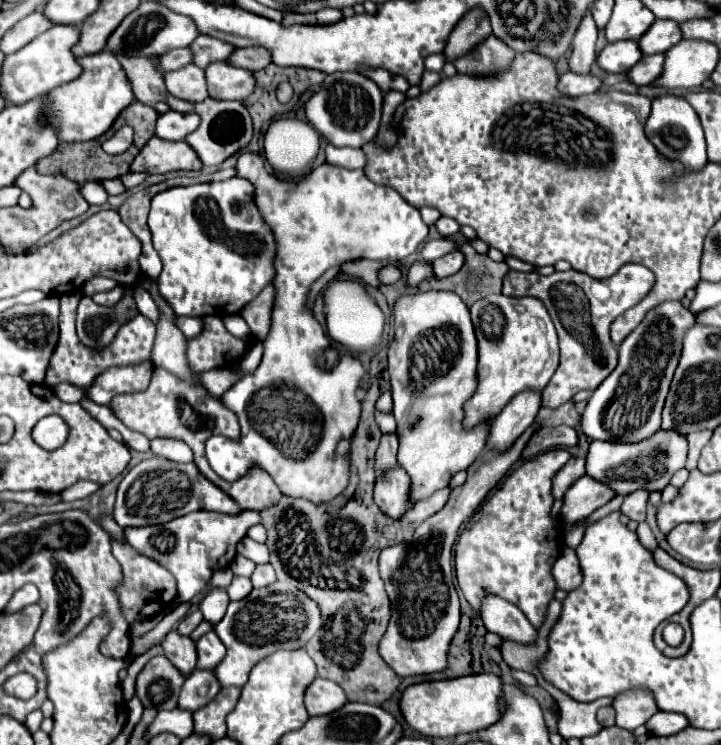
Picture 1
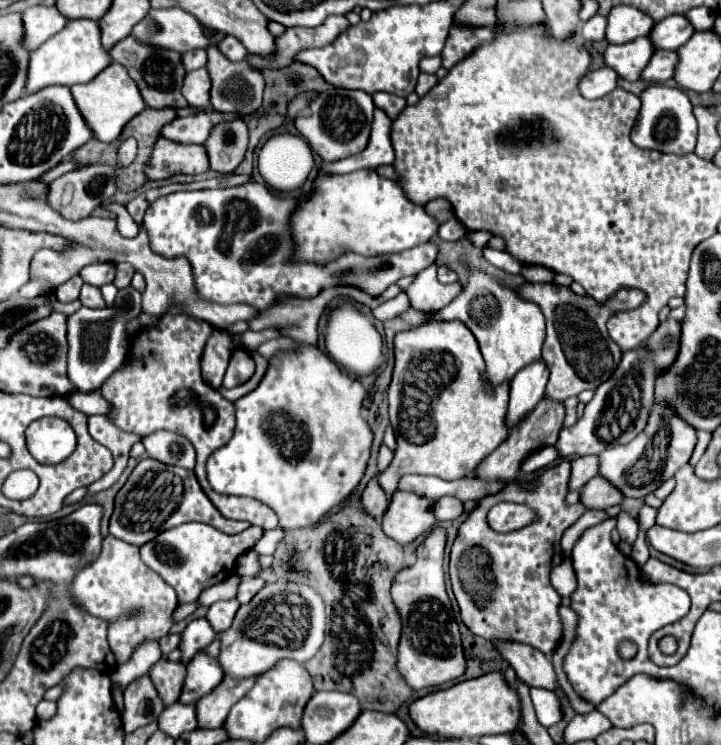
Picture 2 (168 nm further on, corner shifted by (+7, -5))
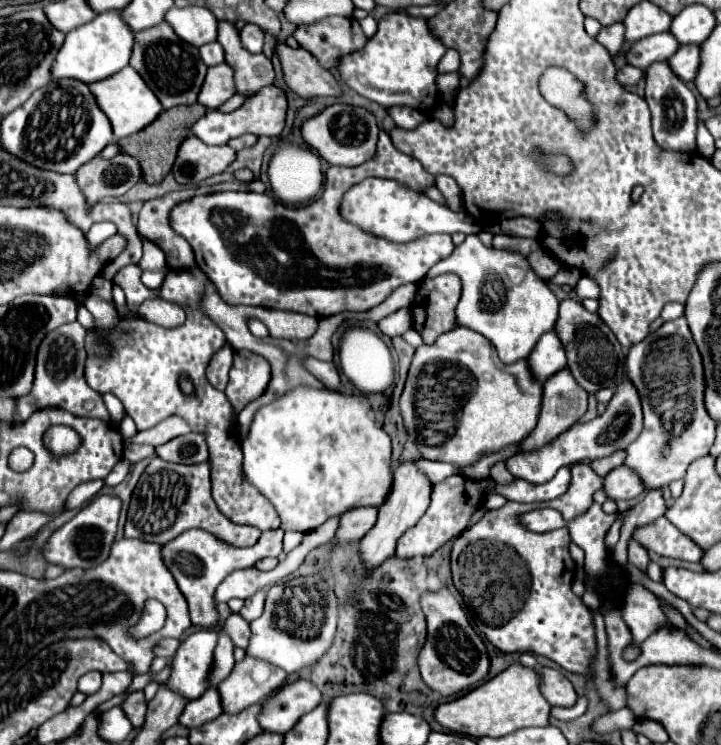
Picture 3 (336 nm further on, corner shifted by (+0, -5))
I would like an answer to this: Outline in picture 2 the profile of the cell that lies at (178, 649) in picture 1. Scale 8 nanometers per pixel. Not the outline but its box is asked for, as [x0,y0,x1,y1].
[149,657,185,705]

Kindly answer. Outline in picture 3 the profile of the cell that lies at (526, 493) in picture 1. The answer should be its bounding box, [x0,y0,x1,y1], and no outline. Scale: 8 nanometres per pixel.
[450,463,604,673]

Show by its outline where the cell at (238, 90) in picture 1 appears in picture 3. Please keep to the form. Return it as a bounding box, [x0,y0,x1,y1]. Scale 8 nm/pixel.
[218,21,274,97]

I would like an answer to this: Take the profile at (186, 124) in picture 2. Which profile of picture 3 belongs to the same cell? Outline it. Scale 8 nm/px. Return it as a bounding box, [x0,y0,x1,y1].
[192,85,286,145]

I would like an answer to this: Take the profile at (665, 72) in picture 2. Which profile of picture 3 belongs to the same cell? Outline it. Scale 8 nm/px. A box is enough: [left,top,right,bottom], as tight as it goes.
[668,45,700,81]

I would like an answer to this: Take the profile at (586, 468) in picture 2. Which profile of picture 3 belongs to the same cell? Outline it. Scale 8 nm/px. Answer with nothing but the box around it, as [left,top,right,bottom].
[590,451,624,477]

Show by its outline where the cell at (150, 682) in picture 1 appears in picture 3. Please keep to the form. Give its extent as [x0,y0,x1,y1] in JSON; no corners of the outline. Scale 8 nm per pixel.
[120,691,146,727]

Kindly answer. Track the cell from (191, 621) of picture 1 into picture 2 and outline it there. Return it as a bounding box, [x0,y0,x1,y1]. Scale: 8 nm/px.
[159,633,181,655]

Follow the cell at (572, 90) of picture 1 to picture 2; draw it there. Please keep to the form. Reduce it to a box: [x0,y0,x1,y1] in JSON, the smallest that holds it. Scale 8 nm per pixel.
[577,67,619,99]

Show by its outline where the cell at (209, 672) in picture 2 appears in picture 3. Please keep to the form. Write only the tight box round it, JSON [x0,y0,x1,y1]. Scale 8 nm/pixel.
[212,631,234,687]

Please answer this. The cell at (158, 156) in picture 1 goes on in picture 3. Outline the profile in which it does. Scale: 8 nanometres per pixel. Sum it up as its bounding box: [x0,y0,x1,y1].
[172,135,236,185]

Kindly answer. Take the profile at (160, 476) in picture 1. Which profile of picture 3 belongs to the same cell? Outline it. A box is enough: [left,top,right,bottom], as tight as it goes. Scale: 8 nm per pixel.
[124,457,260,547]

